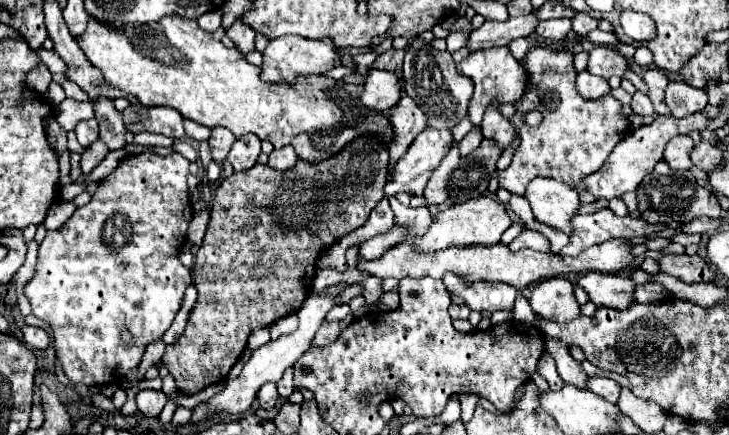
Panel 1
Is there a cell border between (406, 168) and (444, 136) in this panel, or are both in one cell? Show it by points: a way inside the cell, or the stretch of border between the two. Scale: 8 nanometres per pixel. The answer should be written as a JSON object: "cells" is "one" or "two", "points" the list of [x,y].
{"cells":"one","points":[[411,160],[429,149]]}

